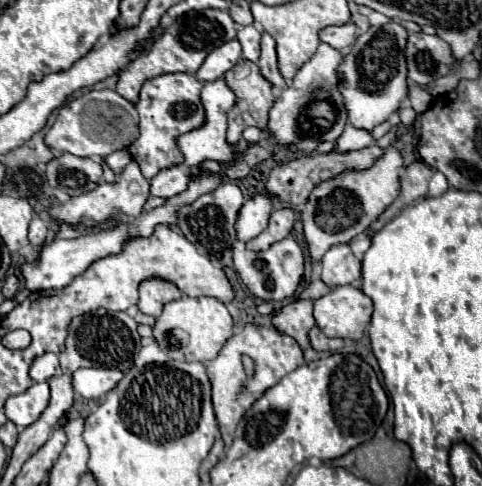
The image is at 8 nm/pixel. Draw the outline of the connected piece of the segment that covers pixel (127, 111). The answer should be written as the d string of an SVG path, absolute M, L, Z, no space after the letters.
M101 89L101 91L89 91L69 103L65 103L59 109L57 121L47 131L45 143L53 151L59 151L59 153L73 153L77 157L105 157L113 151L127 149L129 143L133 143L133 139L137 139L137 135L139 135L139 117L137 117L135 105L129 103L127 99L123 99L115 89Z

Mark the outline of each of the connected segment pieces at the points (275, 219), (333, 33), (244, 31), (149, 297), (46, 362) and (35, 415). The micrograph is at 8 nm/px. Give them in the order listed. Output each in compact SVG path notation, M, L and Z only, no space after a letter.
M287 207L287 209L273 211L273 215L269 217L269 227L263 233L259 233L255 239L251 239L247 243L247 249L251 249L251 251L269 249L269 245L289 237L293 225L295 225L295 211L293 209Z
M347 23L341 27L325 27L319 33L319 39L323 43L329 43L337 51L347 51L355 43L355 29L357 27L353 23Z
M247 25L247 27L241 27L237 31L237 39L243 47L243 59L249 59L249 61L257 61L259 59L259 41L261 41L261 33L253 27L253 25Z
M145 279L141 285L139 285L139 311L147 313L147 315L153 315L153 317L159 317L161 315L161 309L165 303L169 301L175 301L179 299L183 293L179 291L179 287L175 283L169 283L165 279Z
M45 353L45 355L39 355L37 359L33 359L33 363L29 367L29 377L33 381L47 381L55 375L61 375L59 359L55 353Z
M33 383L27 391L13 395L5 403L5 415L17 427L27 427L39 419L39 415L49 405L49 385L47 383Z

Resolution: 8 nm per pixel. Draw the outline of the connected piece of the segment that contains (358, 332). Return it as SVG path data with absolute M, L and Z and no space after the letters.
M351 285L333 287L325 297L315 301L313 317L327 337L361 339L373 313L371 299Z

